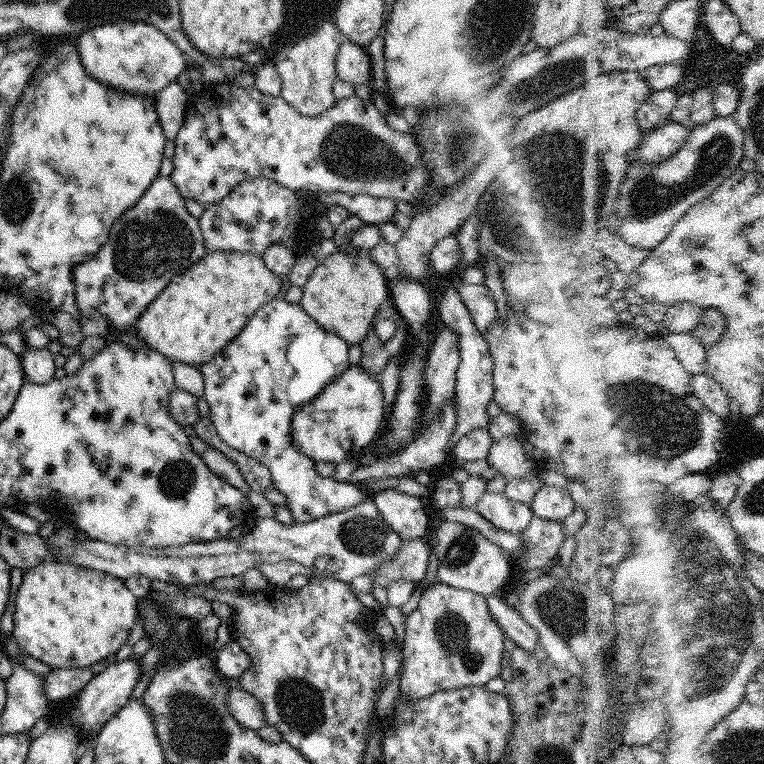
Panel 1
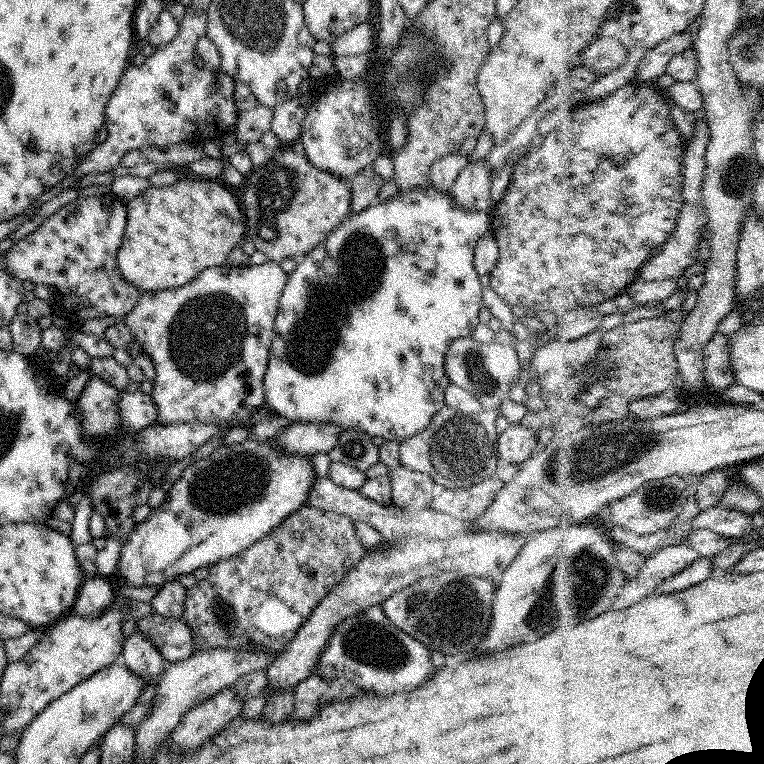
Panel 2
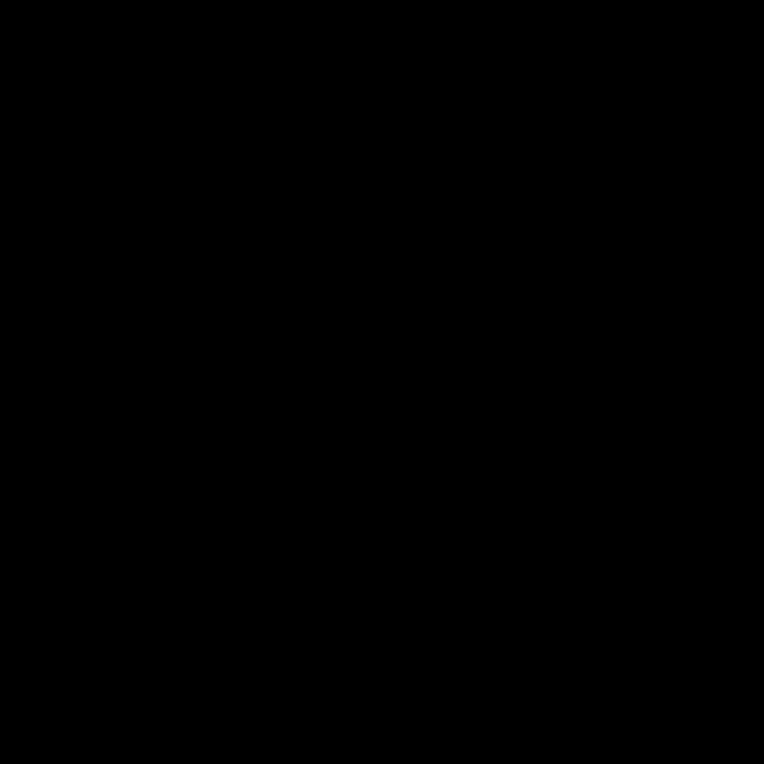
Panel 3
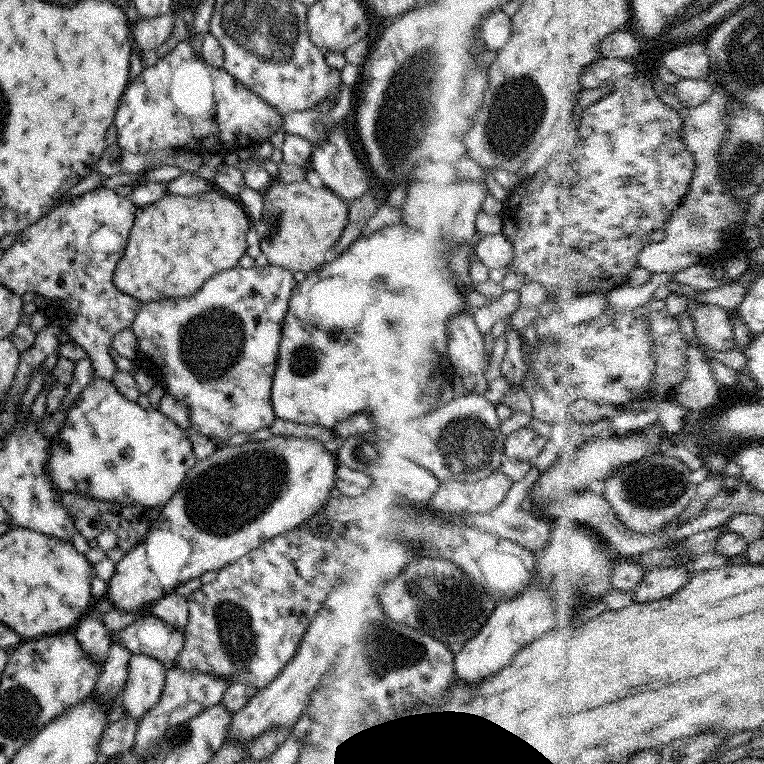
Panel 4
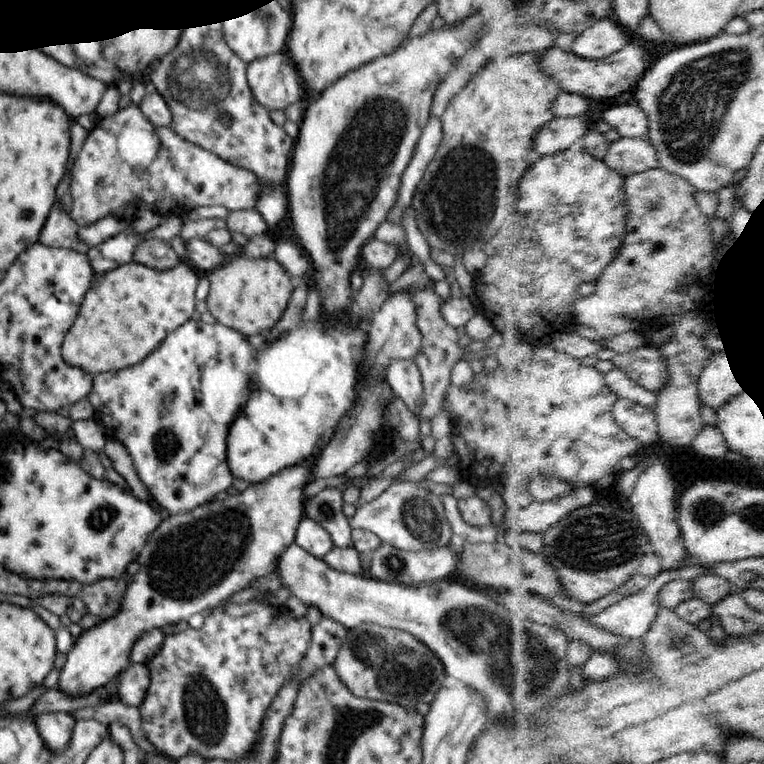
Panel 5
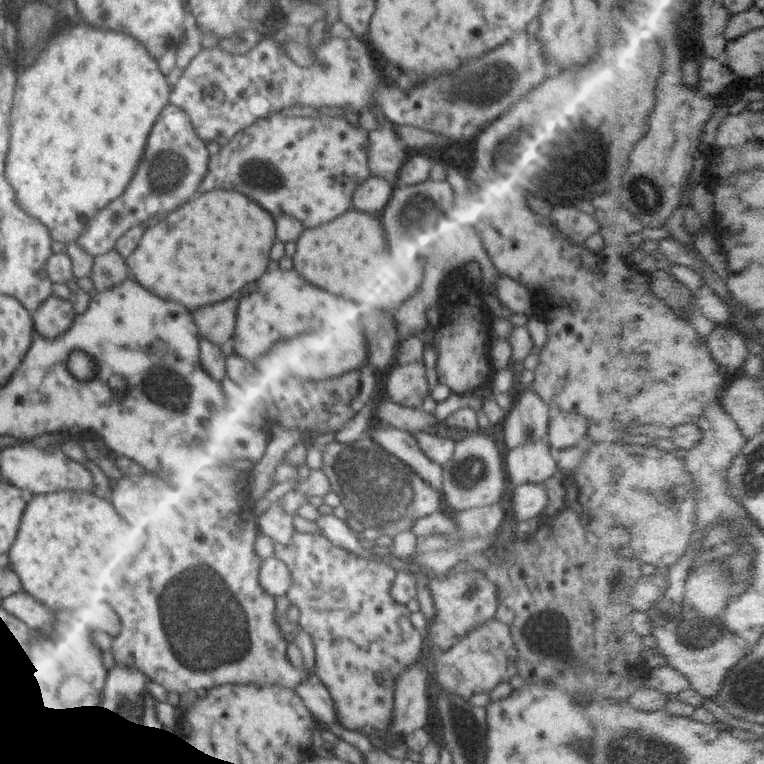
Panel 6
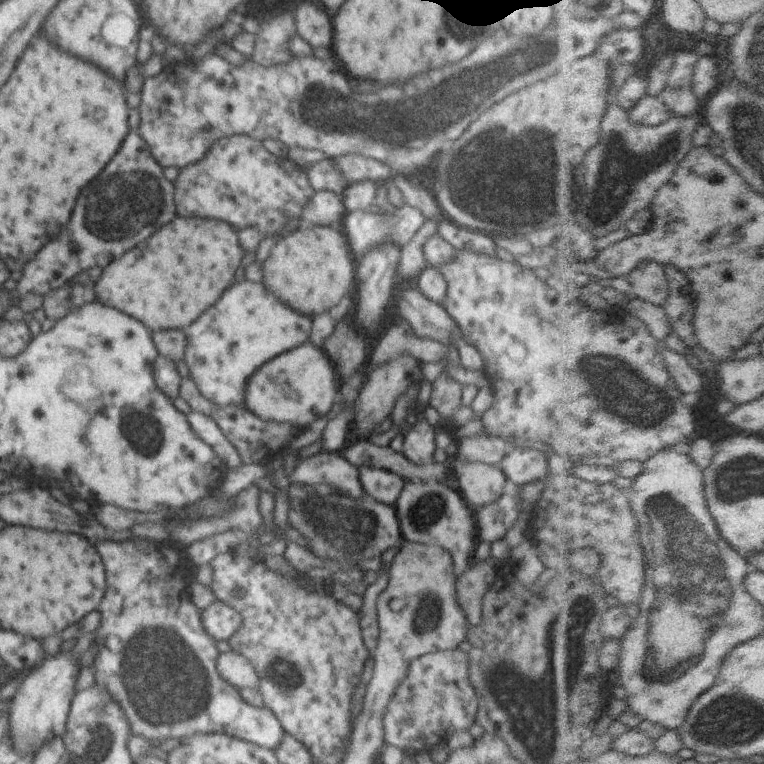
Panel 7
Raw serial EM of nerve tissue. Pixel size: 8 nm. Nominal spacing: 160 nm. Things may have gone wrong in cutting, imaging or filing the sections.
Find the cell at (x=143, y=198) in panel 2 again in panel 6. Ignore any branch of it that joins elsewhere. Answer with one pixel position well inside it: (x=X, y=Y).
(x=207, y=250)

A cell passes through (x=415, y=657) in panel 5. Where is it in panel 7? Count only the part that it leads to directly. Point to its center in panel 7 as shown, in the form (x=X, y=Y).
(x=418, y=613)

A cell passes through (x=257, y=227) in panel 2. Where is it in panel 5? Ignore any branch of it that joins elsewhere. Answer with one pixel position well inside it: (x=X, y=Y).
(x=249, y=295)

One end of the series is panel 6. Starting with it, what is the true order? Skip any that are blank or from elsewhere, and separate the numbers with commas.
6, 7, 1, 5, 4, 2

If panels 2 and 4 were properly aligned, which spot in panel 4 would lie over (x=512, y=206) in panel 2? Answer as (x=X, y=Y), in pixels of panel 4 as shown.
(x=513, y=199)

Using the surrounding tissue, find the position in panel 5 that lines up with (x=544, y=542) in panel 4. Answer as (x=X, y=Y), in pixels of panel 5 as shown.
(x=498, y=605)

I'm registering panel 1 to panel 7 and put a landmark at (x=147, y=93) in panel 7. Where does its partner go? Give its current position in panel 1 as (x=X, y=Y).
(x=180, y=131)

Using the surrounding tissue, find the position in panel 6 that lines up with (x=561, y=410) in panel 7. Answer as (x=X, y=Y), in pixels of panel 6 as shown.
(x=607, y=376)

